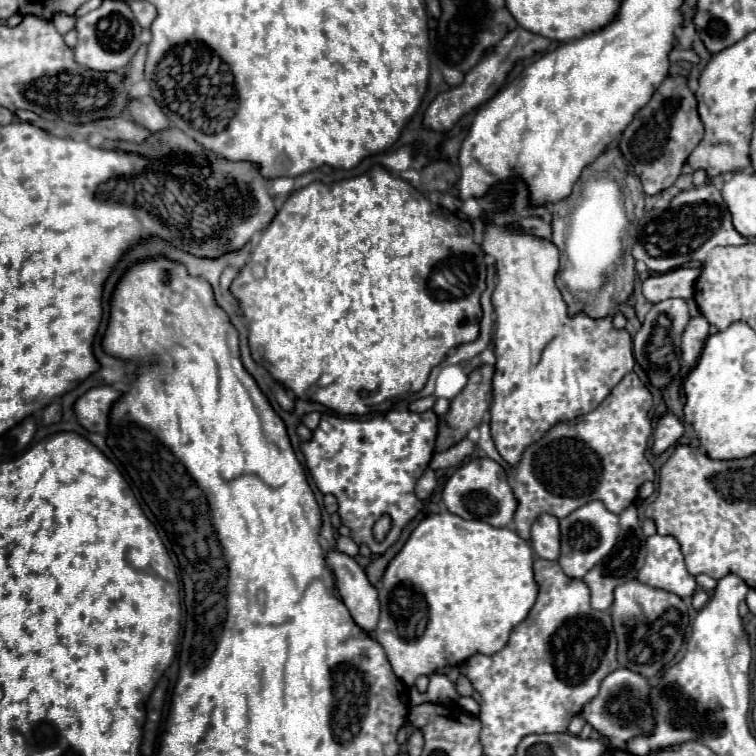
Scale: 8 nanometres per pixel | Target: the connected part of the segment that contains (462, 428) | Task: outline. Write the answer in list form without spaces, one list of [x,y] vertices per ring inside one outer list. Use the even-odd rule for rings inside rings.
[[[481,365],[473,369],[465,389],[451,401],[445,421],[459,435],[457,439],[465,437],[469,429],[479,427],[483,415],[489,411],[491,397],[493,397],[493,389],[491,389],[493,375],[495,375],[493,365]]]

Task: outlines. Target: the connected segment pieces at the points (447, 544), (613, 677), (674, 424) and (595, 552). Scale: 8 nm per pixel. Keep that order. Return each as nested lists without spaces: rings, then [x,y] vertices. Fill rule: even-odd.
[[[453,513],[429,515],[415,527],[381,579],[381,619],[375,639],[383,645],[395,675],[407,687],[413,687],[419,675],[431,675],[447,665],[461,665],[477,653],[491,655],[501,651],[511,629],[531,611],[537,591],[531,541],[519,537],[513,529],[467,521]]]
[[[617,669],[605,677],[597,697],[593,697],[583,707],[581,715],[587,723],[593,725],[595,731],[599,731],[601,735],[605,735],[609,739],[609,747],[625,749],[627,739],[649,733],[653,727],[653,721],[651,721],[653,711],[649,707],[647,695],[649,695],[649,685],[647,685],[645,677],[641,677],[639,673],[633,673],[629,669]]]
[[[667,413],[663,419],[659,419],[655,433],[653,433],[653,445],[651,445],[651,453],[653,455],[661,455],[667,447],[671,447],[679,437],[683,435],[683,423]]]
[[[591,501],[575,509],[569,517],[561,519],[561,557],[557,563],[561,565],[565,575],[571,579],[583,579],[583,575],[613,549],[617,541],[617,529],[617,515],[607,511],[599,501]]]

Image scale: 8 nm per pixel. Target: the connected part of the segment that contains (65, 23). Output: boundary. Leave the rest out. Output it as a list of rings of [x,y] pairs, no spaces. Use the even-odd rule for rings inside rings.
[[[55,15],[53,17],[53,25],[57,27],[57,31],[61,33],[61,35],[65,35],[65,33],[69,33],[73,27],[75,27],[75,17],[69,17],[69,15]]]

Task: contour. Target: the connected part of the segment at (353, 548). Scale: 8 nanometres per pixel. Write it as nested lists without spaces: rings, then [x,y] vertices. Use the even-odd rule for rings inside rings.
[[[337,537],[337,549],[351,557],[355,557],[359,553],[359,545],[351,537]]]

